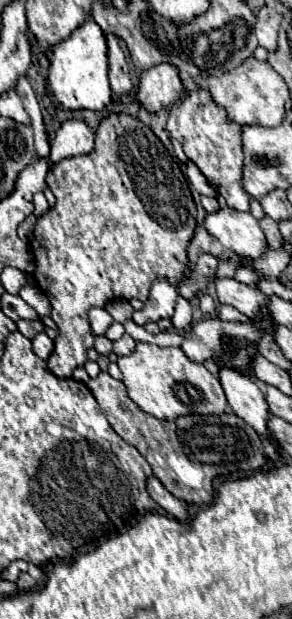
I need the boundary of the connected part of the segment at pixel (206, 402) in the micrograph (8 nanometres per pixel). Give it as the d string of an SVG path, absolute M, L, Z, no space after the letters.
M136 343L136 351L128 357L120 357L118 367L132 403L160 421L170 421L188 413L222 415L226 409L226 395L220 381L202 363L192 363L178 347Z

